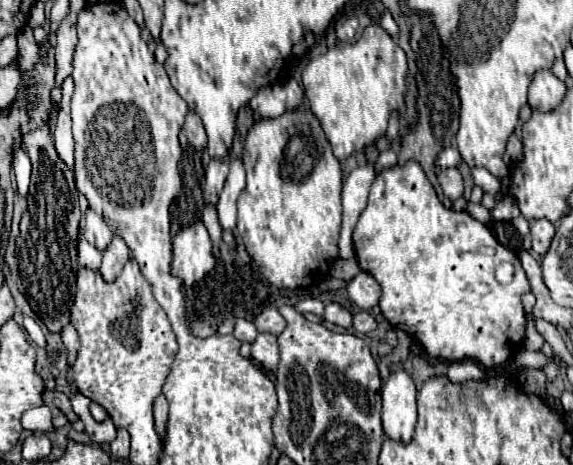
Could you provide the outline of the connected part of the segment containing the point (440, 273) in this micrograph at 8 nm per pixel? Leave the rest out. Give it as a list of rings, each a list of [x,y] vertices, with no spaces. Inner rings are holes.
[[[407,161],[405,165],[395,165],[395,167],[389,167],[389,169],[383,169],[373,185],[371,185],[371,191],[369,191],[369,201],[367,201],[367,207],[365,211],[361,213],[357,225],[355,225],[355,231],[353,231],[353,247],[355,247],[355,257],[357,257],[357,263],[361,267],[361,271],[369,273],[371,277],[375,277],[375,281],[381,285],[381,299],[379,299],[379,307],[381,307],[381,313],[385,315],[385,319],[393,325],[393,327],[399,327],[403,329],[405,333],[409,333],[411,337],[415,337],[429,355],[433,357],[439,357],[443,361],[463,361],[463,359],[473,359],[477,363],[481,363],[485,369],[491,369],[491,367],[499,367],[501,363],[505,363],[511,355],[515,355],[517,351],[521,351],[523,347],[523,339],[525,339],[525,309],[523,309],[523,303],[521,303],[521,295],[529,291],[529,281],[525,277],[525,271],[517,259],[517,255],[509,249],[505,249],[493,235],[491,231],[477,219],[473,219],[467,211],[453,211],[453,209],[447,209],[433,185],[429,183],[429,179],[425,177],[421,165],[417,165],[417,161]],[[500,266],[501,268],[513,268],[513,279],[508,282],[502,283],[500,280],[495,279],[495,269]]]

